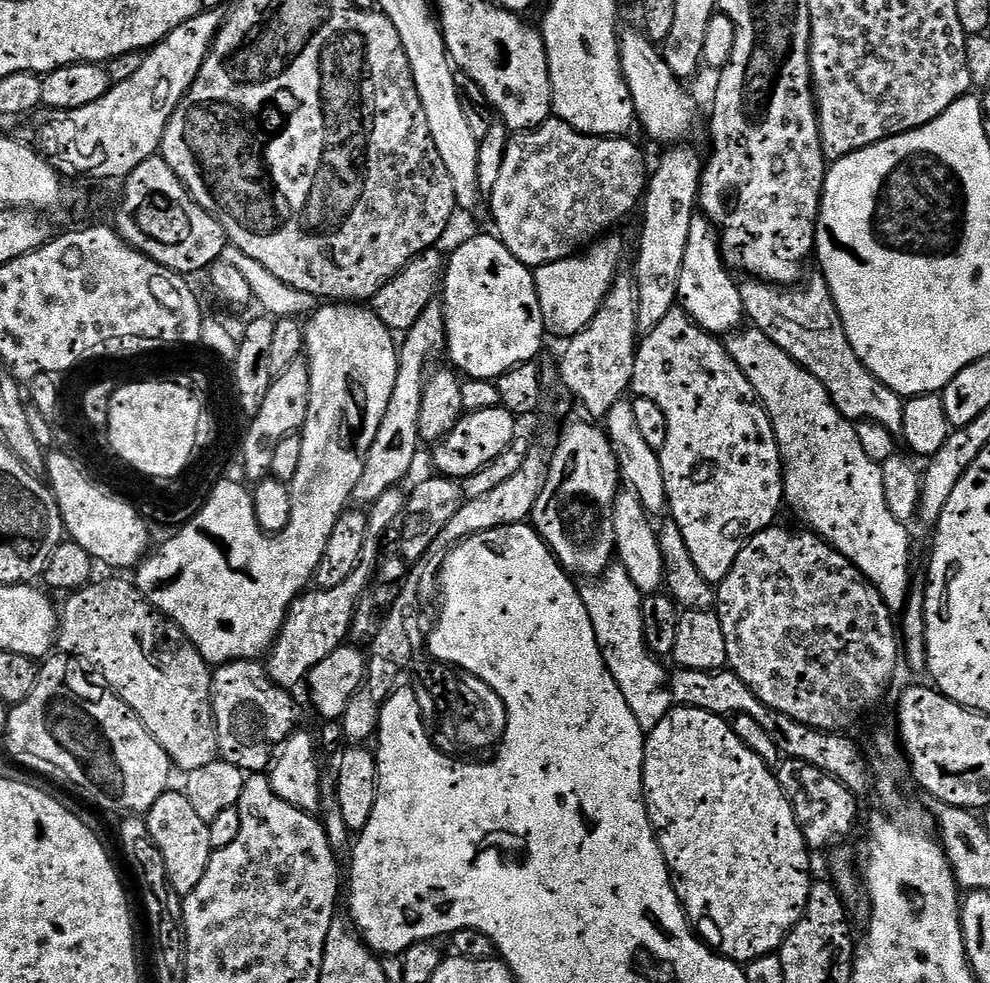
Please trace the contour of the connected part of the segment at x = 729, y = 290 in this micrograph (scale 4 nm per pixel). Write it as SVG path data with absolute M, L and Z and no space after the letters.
M703 214L693 216L690 238L686 238L686 258L682 258L676 298L679 307L702 331L710 332L717 338L723 337L723 332L735 333L741 327L739 324L746 320L740 284L735 278L720 254L718 232L712 221Z

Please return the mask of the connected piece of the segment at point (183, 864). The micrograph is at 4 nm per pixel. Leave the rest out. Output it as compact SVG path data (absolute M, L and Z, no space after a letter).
M169 790L164 792L154 806L146 814L145 824L152 841L160 852L161 860L164 863L167 883L171 891L179 897L186 897L193 892L202 880L206 872L209 858L213 854L212 843L210 842L209 826L206 820L195 813L187 793Z

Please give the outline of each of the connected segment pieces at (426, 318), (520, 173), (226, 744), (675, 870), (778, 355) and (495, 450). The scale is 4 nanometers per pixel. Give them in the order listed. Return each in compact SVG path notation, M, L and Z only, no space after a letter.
M433 302L426 306L418 322L414 322L403 340L398 348L400 369L394 382L394 394L390 394L386 414L382 414L382 426L378 426L378 434L374 434L374 442L370 446L368 457L364 459L362 478L358 478L358 486L354 486L352 500L360 506L370 506L375 500L382 498L386 490L403 485L416 452L421 451L418 418L424 384L430 372L428 363L445 355L448 342L443 303Z
M549 118L542 126L532 129L531 132L521 132L509 139L505 148L505 157L502 158L502 168L498 173L498 182L491 192L492 220L496 223L495 235L523 264L535 270L544 264L565 260L568 256L575 256L585 246L591 245L597 238L603 237L609 231L611 224L624 220L632 211L637 211L638 205L644 199L644 193L648 187L650 164L644 161L644 156L628 141L628 138L613 138L610 136L588 136L577 128L572 128L566 121L559 118Z
M231 660L229 664L219 665L212 674L212 709L216 719L216 733L218 734L218 746L220 747L219 759L230 762L238 766L245 774L260 774L271 765L280 745L285 744L290 737L297 731L296 723L300 720L300 708L296 705L296 700L291 691L287 688L280 688L269 678L265 665L260 660Z
M676 706L666 714L666 718L662 718L662 722L658 722L658 726L654 726L652 732L647 733L644 742L644 794L648 801L648 817L656 831L656 841L668 863L676 897L684 907L688 923L692 925L696 935L712 951L719 952L721 956L734 960L741 966L747 966L752 960L763 956L779 953L790 930L800 921L806 910L814 875L812 876L812 860L808 857L810 849L804 841L804 832L796 821L796 815L782 790L777 773L735 733L725 717L695 706Z
M757 330L749 331L741 331L732 338L737 340L727 341L726 347L736 359L742 374L746 374L750 386L756 391L757 400L763 404L772 420L784 466L784 499L787 507L792 507L817 536L837 548L876 587L878 594L882 594L888 608L894 610L901 607L899 595L909 593L910 581L913 579L912 540L908 537L909 525L890 514L880 465L866 458L866 450L862 450L862 442L858 442L856 424L836 409L826 386L822 386L814 374L804 369L766 334Z
M499 406L462 415L448 436L431 449L435 471L457 482L478 473L511 446L518 435L516 424L517 417L510 410Z

